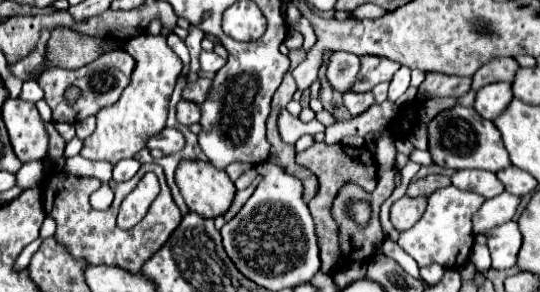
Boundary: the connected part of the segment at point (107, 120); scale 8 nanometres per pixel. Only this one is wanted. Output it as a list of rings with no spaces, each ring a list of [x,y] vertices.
[[[140,36],[132,38],[124,50],[136,60],[132,80],[122,92],[122,98],[96,114],[96,130],[84,140],[80,156],[90,160],[108,160],[116,164],[118,160],[132,158],[138,150],[146,146],[146,140],[158,134],[166,126],[166,110],[170,94],[176,86],[176,78],[182,72],[182,60],[166,44],[166,36]]]

